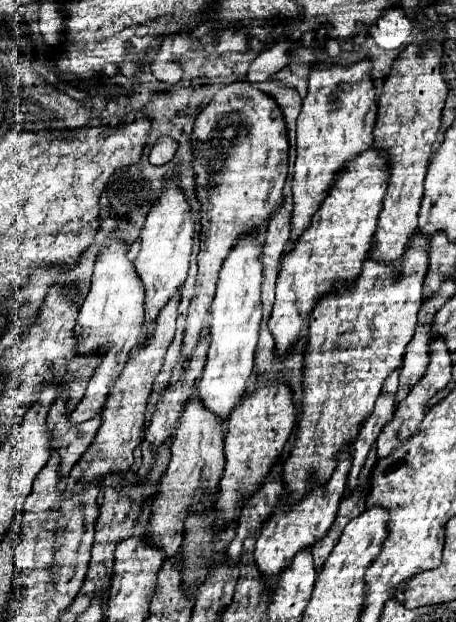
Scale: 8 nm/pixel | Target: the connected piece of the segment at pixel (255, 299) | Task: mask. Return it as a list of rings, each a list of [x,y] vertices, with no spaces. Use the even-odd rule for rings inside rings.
[[[265,230],[261,234],[247,234],[233,250],[229,258],[225,258],[217,294],[211,304],[211,346],[207,354],[207,362],[203,368],[203,376],[197,384],[203,404],[223,420],[229,418],[229,412],[239,404],[241,396],[247,390],[247,378],[253,370],[253,356],[259,340],[259,324],[261,324],[261,284],[263,284],[263,252]]]

